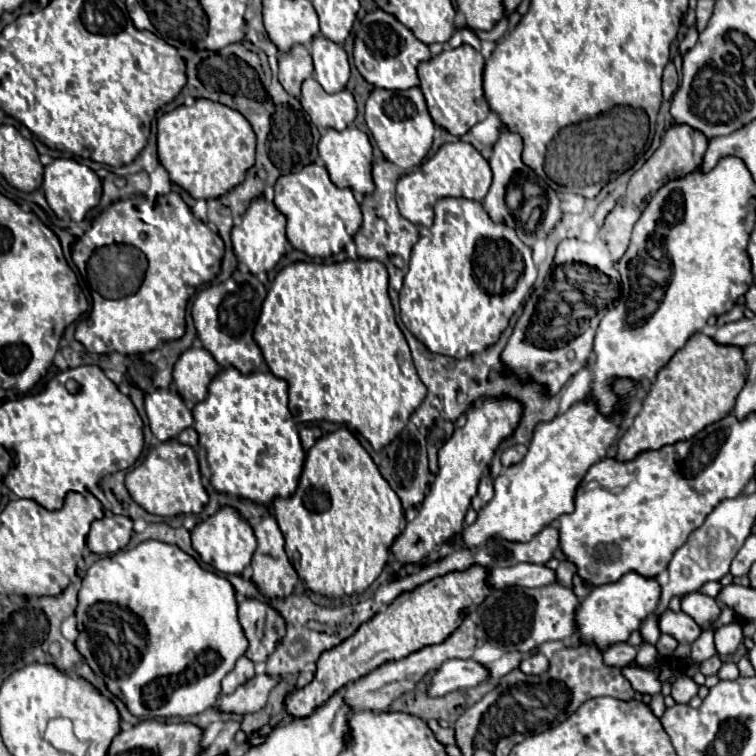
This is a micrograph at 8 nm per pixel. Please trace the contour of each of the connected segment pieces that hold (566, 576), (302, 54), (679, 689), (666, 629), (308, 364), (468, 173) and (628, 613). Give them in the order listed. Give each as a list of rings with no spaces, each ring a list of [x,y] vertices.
[[[568,560],[560,562],[560,566],[558,566],[558,570],[556,570],[558,582],[564,584],[564,586],[572,586],[572,576],[574,576],[574,572],[576,572],[576,566],[574,566],[572,562],[568,562]]]
[[[296,46],[292,48],[292,52],[280,54],[278,64],[280,64],[280,84],[288,94],[300,98],[302,82],[314,74],[308,46]]]
[[[678,676],[674,682],[672,682],[672,698],[678,702],[678,704],[688,704],[692,696],[698,694],[698,684],[690,678],[690,676]]]
[[[666,610],[662,614],[658,626],[660,626],[662,634],[670,634],[678,642],[688,642],[688,644],[692,644],[702,632],[702,628],[688,614],[684,614],[684,612],[676,614],[672,610]]]
[[[344,260],[338,264],[314,264],[314,262],[296,262],[286,266],[284,270],[278,272],[278,276],[274,278],[268,296],[262,304],[262,312],[256,324],[256,332],[254,332],[254,340],[262,350],[262,356],[270,368],[270,372],[282,380],[288,382],[288,396],[290,396],[290,410],[292,404],[296,408],[296,416],[300,422],[318,422],[318,420],[326,420],[326,422],[334,422],[334,424],[344,424],[348,428],[352,428],[354,432],[358,432],[360,436],[364,436],[370,446],[374,448],[374,452],[380,452],[384,446],[388,446],[408,424],[410,414],[422,404],[424,396],[426,396],[426,386],[422,384],[422,380],[416,374],[416,368],[412,364],[412,356],[410,356],[410,348],[396,324],[394,318],[394,308],[388,296],[388,272],[386,268],[378,262],[378,260]]]
[[[454,142],[444,144],[430,160],[426,160],[420,168],[416,168],[412,174],[406,174],[396,184],[396,202],[400,208],[400,214],[408,218],[412,224],[418,226],[432,226],[434,220],[434,202],[438,198],[456,196],[456,198],[468,198],[482,202],[488,194],[492,182],[492,170],[488,162],[482,158],[482,154],[468,142]]]
[[[628,572],[618,582],[596,586],[576,610],[576,624],[582,642],[596,642],[600,650],[606,650],[616,642],[626,642],[630,632],[638,630],[640,624],[656,610],[658,600],[660,600],[658,580],[642,576],[638,572]]]

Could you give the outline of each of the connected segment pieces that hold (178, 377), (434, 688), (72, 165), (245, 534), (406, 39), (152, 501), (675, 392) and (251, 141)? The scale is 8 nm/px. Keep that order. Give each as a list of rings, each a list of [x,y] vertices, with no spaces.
[[[204,348],[186,350],[174,364],[172,376],[184,402],[202,402],[210,380],[216,376],[218,364]]]
[[[448,660],[436,670],[428,694],[444,696],[452,690],[478,686],[478,684],[486,682],[488,678],[490,678],[488,668],[474,660]]]
[[[56,158],[52,164],[46,166],[43,173],[42,190],[44,196],[50,204],[50,208],[54,210],[54,214],[60,220],[74,220],[74,222],[82,222],[86,212],[92,210],[102,196],[102,182],[100,178],[84,164],[76,162],[76,160],[66,160],[66,158]]]
[[[224,506],[218,514],[214,514],[192,530],[192,548],[206,564],[212,564],[218,572],[242,574],[256,550],[256,538],[250,524],[246,524],[246,520],[234,508]]]
[[[384,10],[368,12],[354,38],[354,64],[358,72],[366,78],[366,82],[386,88],[386,90],[408,90],[412,86],[418,86],[418,74],[416,68],[420,62],[430,60],[432,54],[424,42],[420,42],[404,24],[400,24],[392,14]]]
[[[178,440],[162,442],[152,448],[146,460],[126,472],[126,488],[132,500],[154,516],[180,516],[180,514],[200,514],[208,504],[208,494],[200,480],[200,468],[196,452]]]
[[[696,332],[682,350],[674,354],[674,358],[664,366],[656,380],[650,384],[646,398],[642,400],[642,408],[638,416],[634,418],[632,426],[622,434],[618,440],[618,460],[632,460],[644,450],[658,450],[666,444],[674,444],[678,440],[688,440],[694,434],[698,434],[704,426],[724,418],[736,404],[736,396],[744,388],[746,382],[746,360],[742,358],[742,348],[740,346],[724,346],[718,344],[714,338]]]
[[[196,100],[192,106],[178,106],[172,112],[166,112],[158,118],[158,158],[160,164],[168,170],[170,180],[190,192],[192,198],[220,198],[230,192],[234,186],[242,184],[246,172],[254,166],[256,154],[256,134],[250,122],[236,110],[212,102],[212,100]]]

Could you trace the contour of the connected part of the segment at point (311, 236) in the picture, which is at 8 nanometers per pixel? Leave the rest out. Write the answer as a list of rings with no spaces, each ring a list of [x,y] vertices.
[[[310,164],[308,168],[302,168],[296,174],[280,176],[274,186],[274,192],[274,206],[286,216],[288,222],[288,242],[296,250],[312,258],[328,258],[332,254],[338,254],[348,242],[352,242],[354,234],[362,224],[360,206],[354,200],[352,190],[334,186],[326,168],[318,164]]]

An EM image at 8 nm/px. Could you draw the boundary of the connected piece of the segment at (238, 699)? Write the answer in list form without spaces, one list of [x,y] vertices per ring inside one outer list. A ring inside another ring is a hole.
[[[260,674],[242,684],[234,694],[222,696],[220,704],[216,706],[218,712],[224,714],[250,714],[264,708],[270,690],[278,684],[278,678]]]

